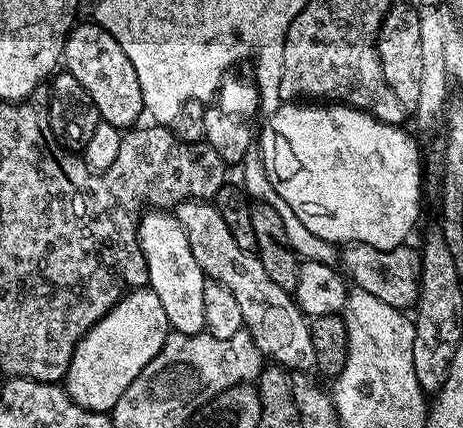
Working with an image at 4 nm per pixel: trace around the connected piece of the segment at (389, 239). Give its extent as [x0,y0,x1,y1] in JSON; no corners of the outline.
[258,103,424,249]

